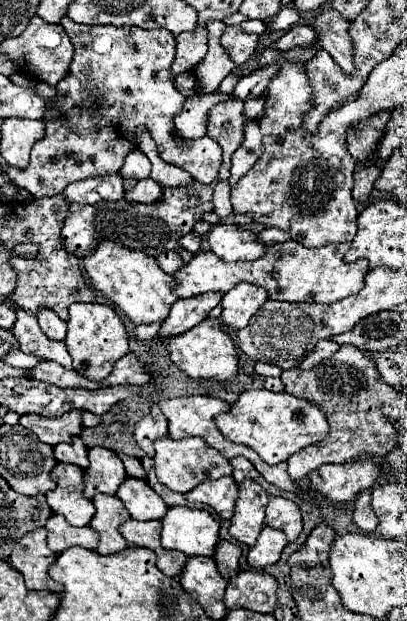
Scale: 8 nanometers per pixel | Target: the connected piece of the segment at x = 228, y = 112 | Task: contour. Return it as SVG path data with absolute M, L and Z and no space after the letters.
M231 99L227 103L215 105L209 111L207 135L213 137L223 149L223 165L221 165L219 179L227 179L229 177L231 155L237 149L237 145L243 141L245 121L249 121L249 117L245 117L243 103L239 99Z

